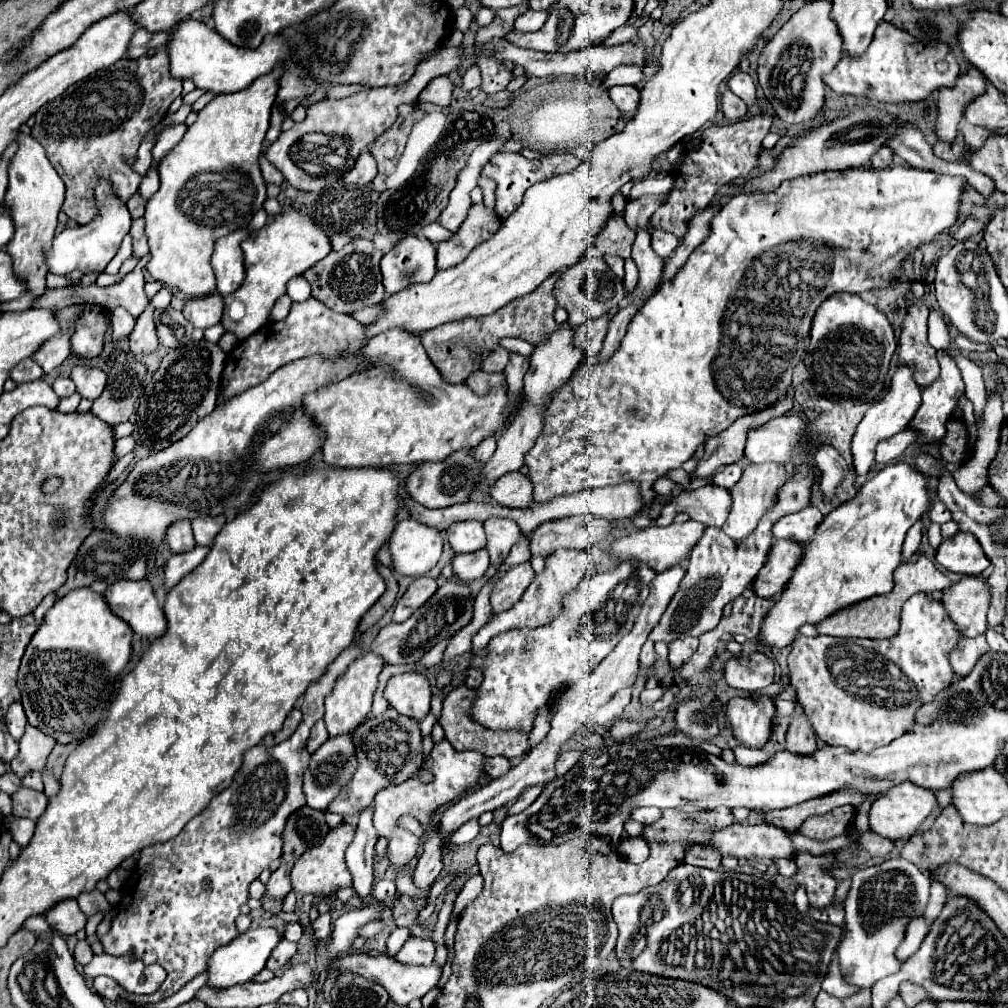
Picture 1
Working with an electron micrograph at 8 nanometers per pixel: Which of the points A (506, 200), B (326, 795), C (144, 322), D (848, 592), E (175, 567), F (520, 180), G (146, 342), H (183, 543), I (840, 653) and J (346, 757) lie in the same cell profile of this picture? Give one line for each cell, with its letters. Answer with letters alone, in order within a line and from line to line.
A F
B J
C G
D
E
H
I

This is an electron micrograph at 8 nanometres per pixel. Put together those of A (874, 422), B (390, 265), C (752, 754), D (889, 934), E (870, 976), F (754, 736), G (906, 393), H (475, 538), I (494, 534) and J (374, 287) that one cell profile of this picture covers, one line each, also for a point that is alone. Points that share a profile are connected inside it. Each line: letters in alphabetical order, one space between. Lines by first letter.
A G
B
C
D E
F
H
I
J

